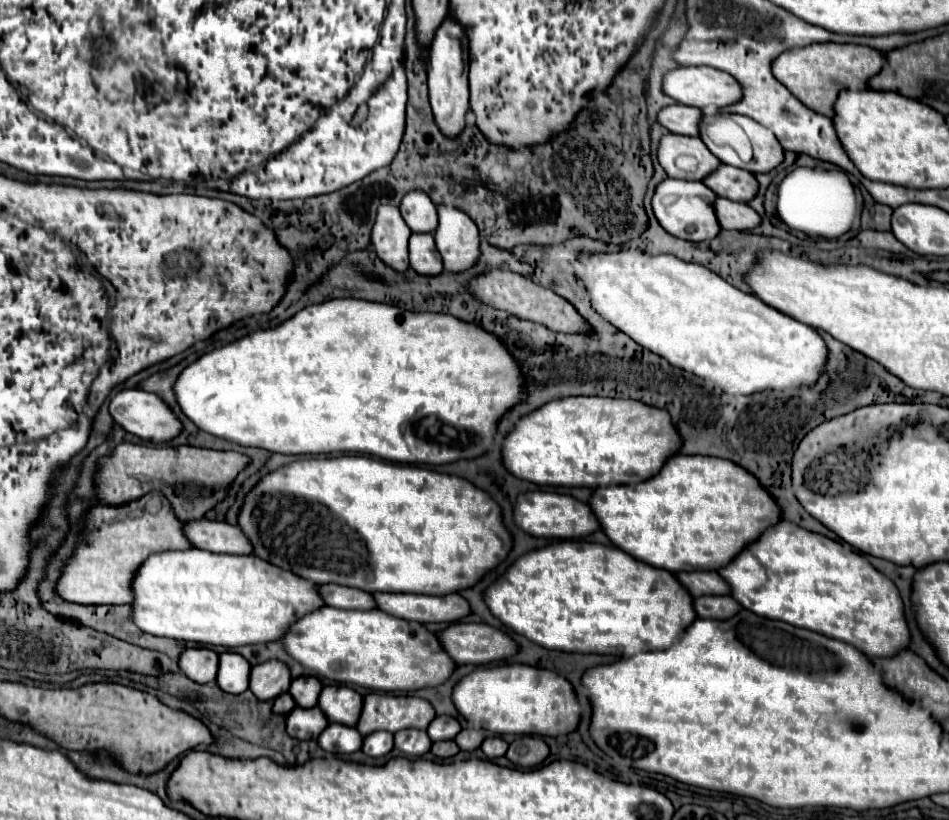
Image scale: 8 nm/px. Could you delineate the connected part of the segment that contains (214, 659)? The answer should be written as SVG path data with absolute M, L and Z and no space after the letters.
M188 648L180 656L180 668L198 684L214 682L218 674L218 654L208 648Z

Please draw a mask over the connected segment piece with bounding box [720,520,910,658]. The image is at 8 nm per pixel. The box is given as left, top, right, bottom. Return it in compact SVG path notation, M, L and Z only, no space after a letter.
M788 520L768 528L754 544L746 546L742 554L738 554L726 568L722 568L720 574L730 582L732 598L736 598L746 610L758 616L784 620L798 628L842 640L872 658L890 658L890 654L898 654L898 650L910 646L904 602L896 584L878 572L862 554L848 550L836 540L808 532Z

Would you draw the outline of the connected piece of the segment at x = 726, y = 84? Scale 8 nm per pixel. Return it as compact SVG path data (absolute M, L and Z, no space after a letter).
M708 66L676 68L664 78L664 92L676 102L696 108L724 108L742 98L738 80L722 70Z

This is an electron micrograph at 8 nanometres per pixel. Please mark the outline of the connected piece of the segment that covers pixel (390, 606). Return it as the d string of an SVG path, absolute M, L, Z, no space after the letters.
M374 594L378 608L404 620L422 624L458 622L470 614L470 604L460 594L426 596L426 594Z

